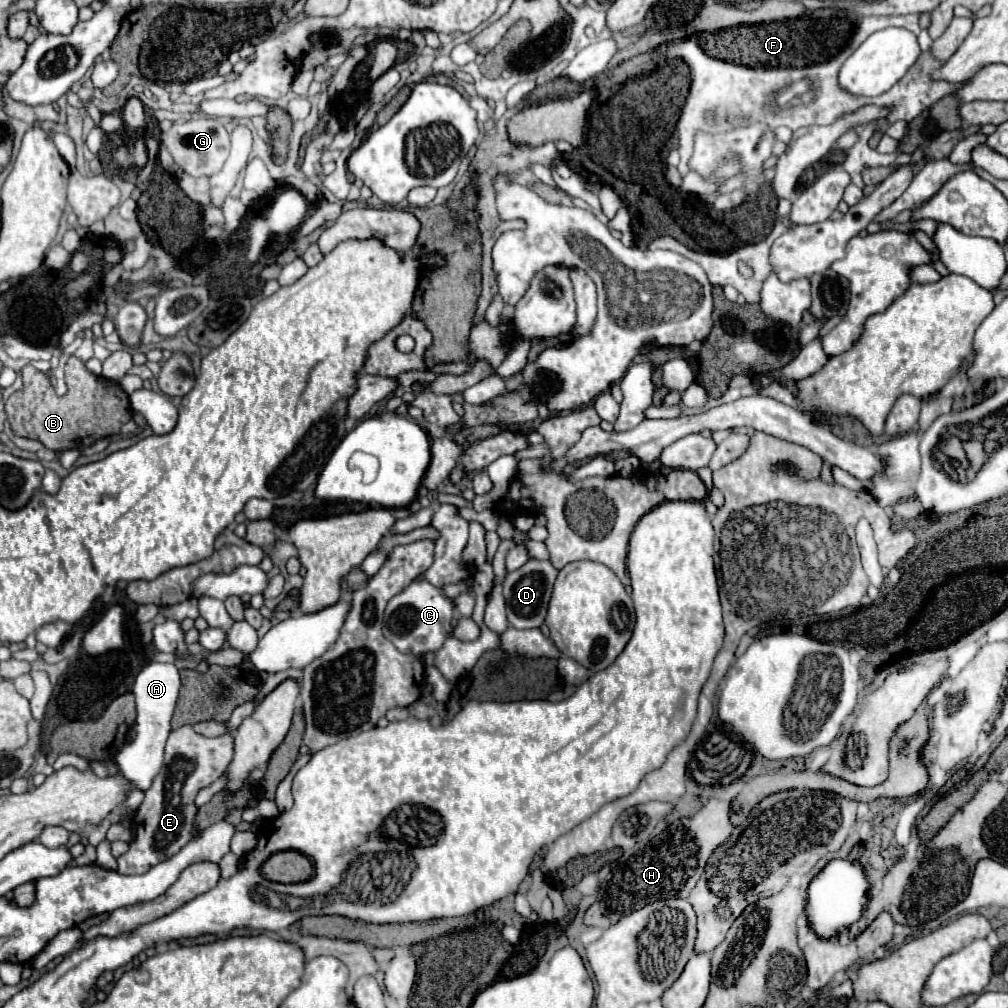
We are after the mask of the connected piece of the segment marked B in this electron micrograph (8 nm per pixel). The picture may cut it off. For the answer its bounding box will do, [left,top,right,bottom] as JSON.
[6,356,132,452]

